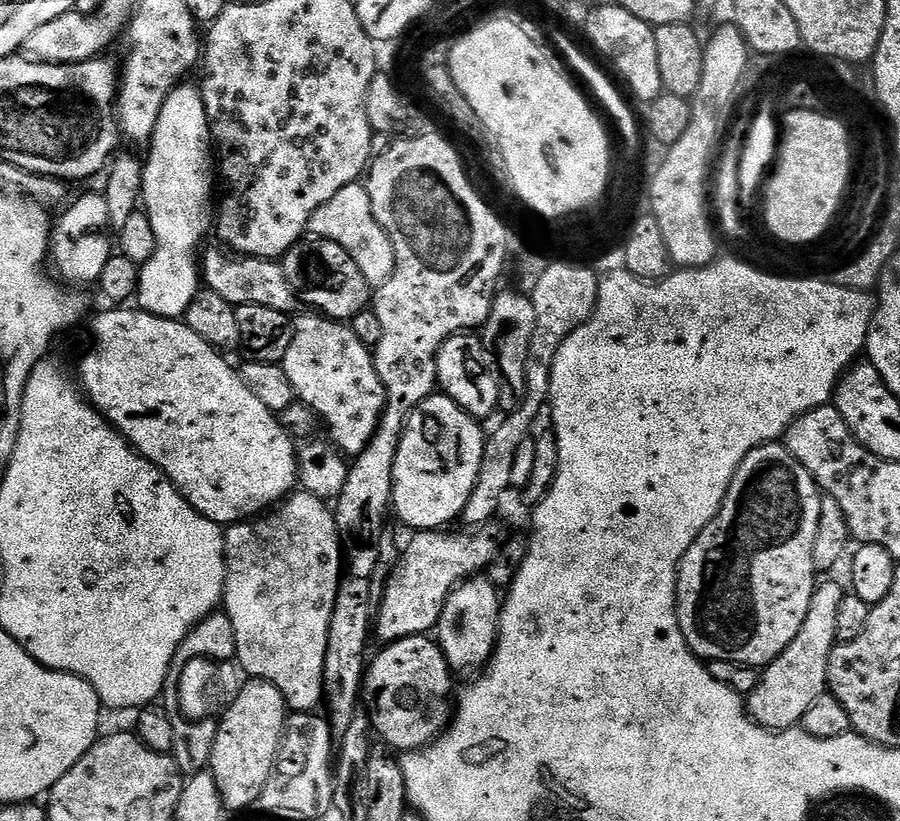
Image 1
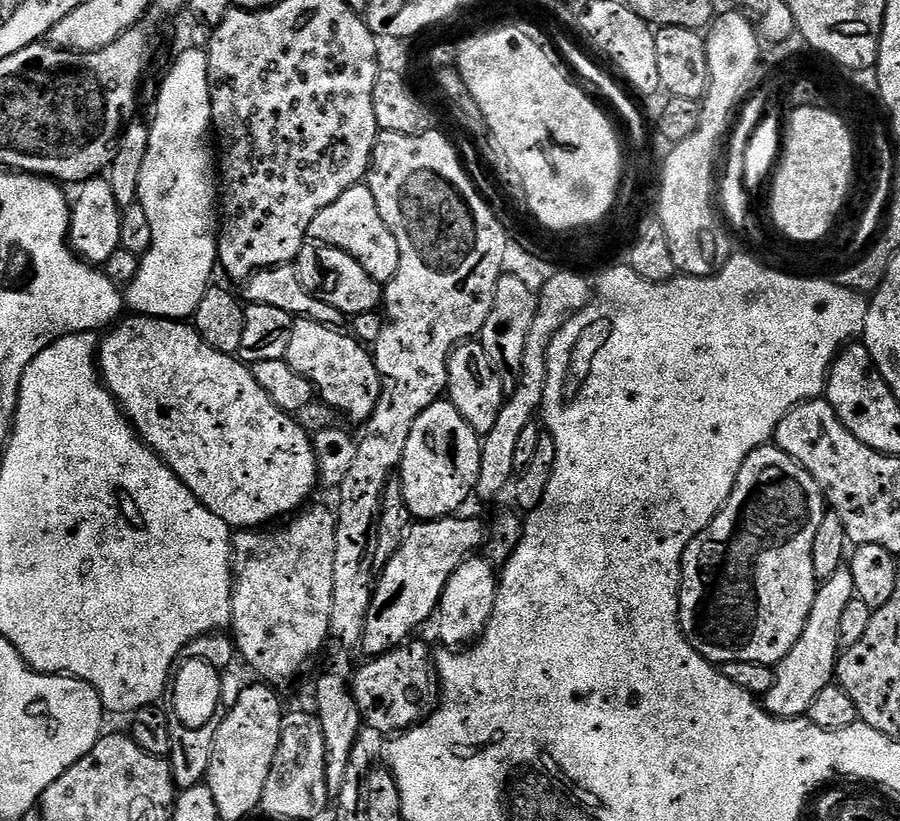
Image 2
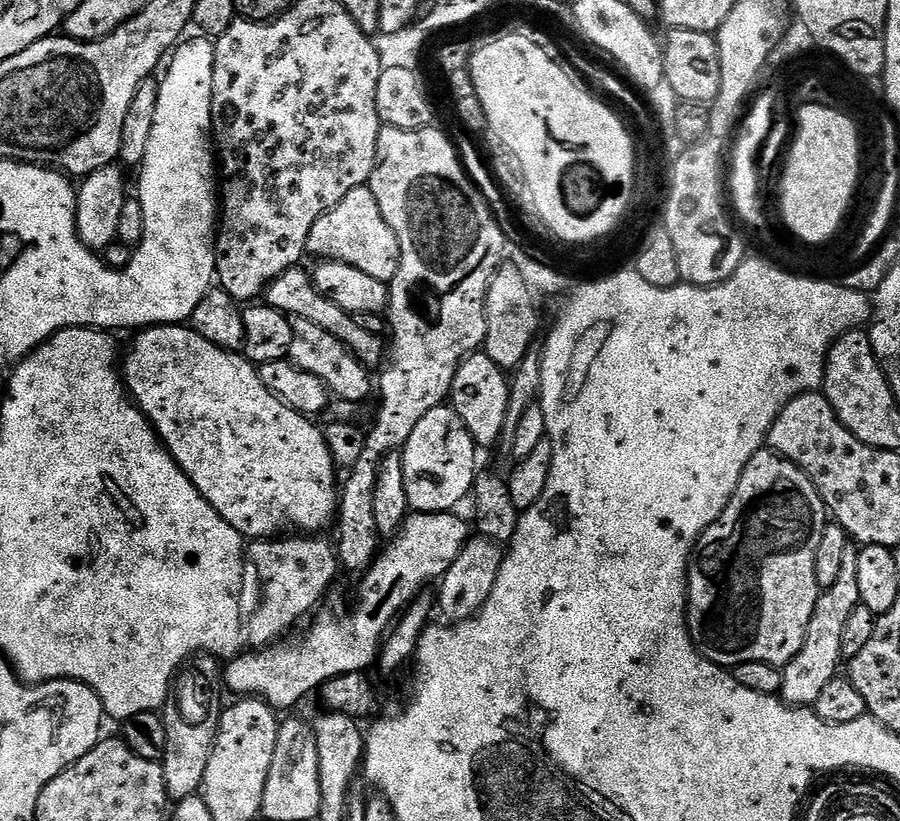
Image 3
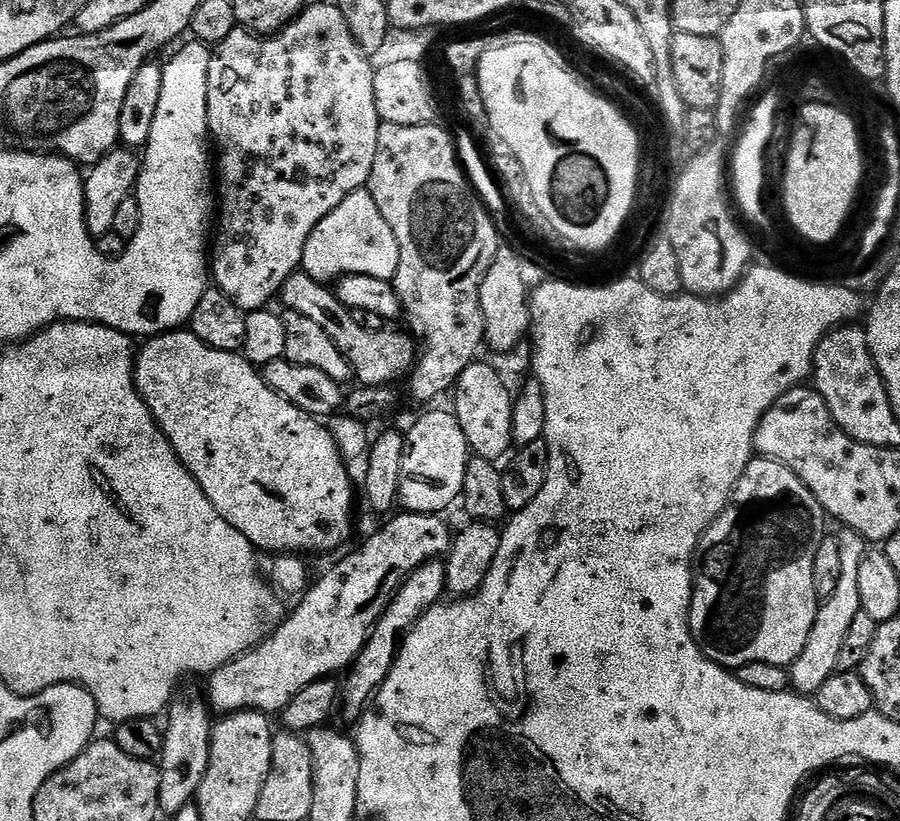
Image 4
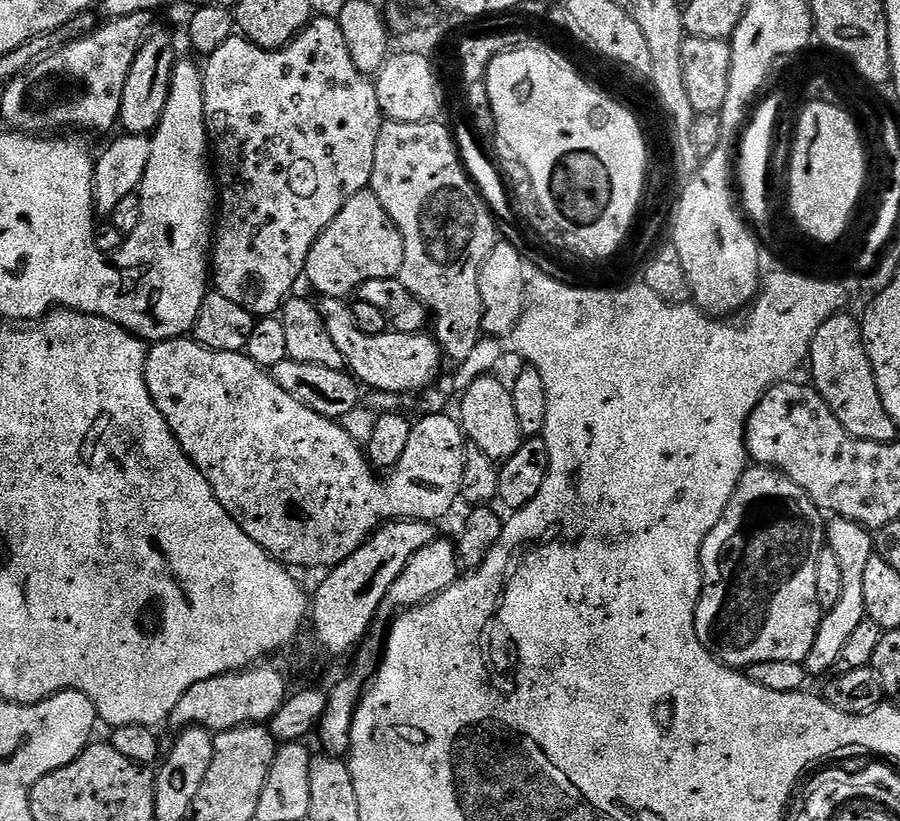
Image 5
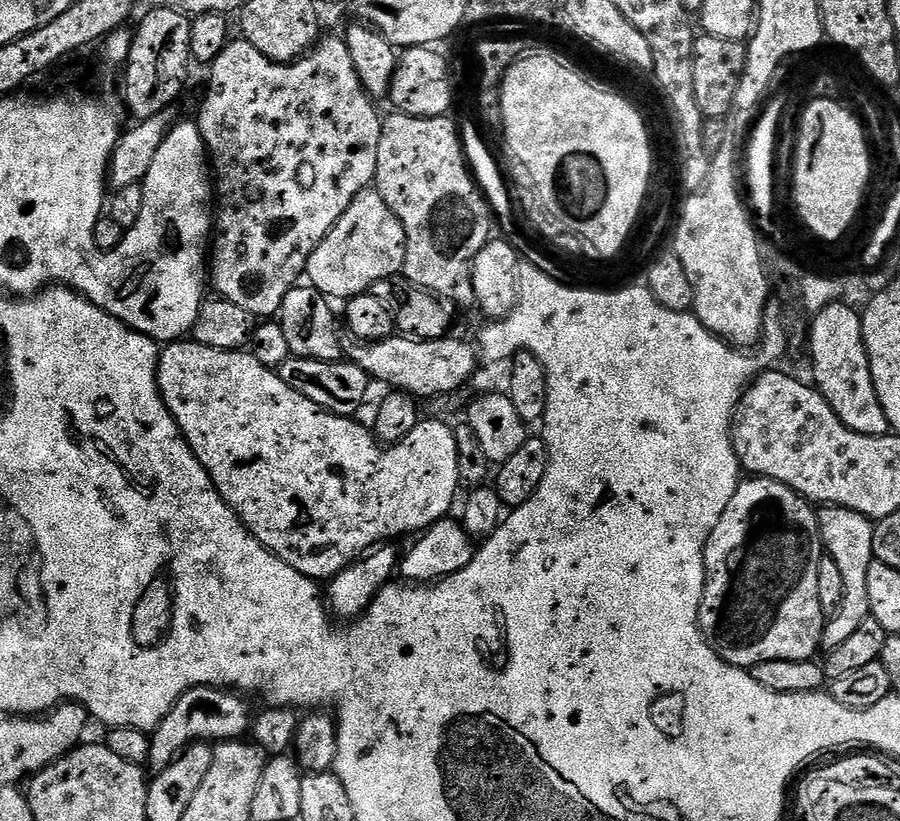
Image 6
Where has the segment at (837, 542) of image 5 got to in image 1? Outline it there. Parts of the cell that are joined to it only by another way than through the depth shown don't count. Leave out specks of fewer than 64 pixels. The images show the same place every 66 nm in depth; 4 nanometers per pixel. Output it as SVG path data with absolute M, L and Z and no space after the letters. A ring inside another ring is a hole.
M821 583L817 587L814 598L810 598L810 610L806 610L806 622L802 622L802 630L798 630L798 638L759 673L755 690L746 698L748 714L757 724L773 730L795 728L814 698L828 691L830 654L838 643L838 606L845 595L845 589L836 584Z

